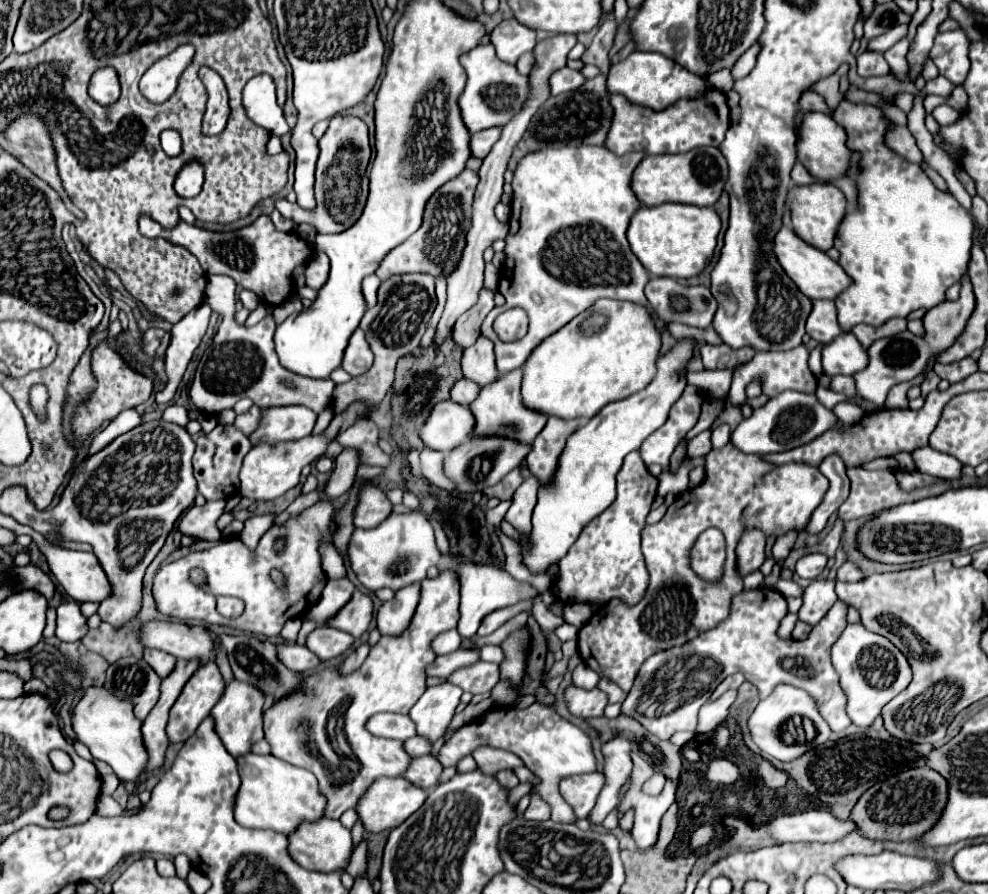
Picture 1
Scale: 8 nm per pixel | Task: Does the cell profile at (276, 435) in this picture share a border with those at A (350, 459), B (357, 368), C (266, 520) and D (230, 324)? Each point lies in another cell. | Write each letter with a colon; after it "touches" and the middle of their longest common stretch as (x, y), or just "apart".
A: apart
B: apart
C: apart
D: touches (293, 404)

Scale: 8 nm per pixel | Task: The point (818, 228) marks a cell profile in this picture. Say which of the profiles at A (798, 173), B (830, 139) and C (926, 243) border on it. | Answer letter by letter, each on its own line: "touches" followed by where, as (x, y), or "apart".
A: touches (804, 185)
B: touches (822, 182)
C: touches (839, 227)

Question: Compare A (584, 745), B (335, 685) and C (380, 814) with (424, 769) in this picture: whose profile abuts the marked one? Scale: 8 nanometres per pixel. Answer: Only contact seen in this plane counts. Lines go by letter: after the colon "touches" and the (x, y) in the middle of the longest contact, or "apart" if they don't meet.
A: touches (441, 762)
B: touches (408, 767)
C: touches (415, 784)

